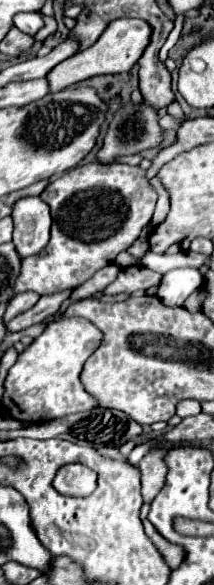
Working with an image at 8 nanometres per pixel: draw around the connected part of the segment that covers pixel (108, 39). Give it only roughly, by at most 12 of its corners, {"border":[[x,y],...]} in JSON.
{"border":[[144,19],[112,21],[92,47],[46,75],[62,91],[130,71],[148,47]]}

